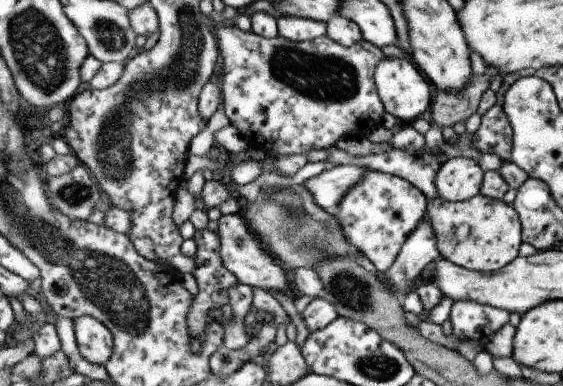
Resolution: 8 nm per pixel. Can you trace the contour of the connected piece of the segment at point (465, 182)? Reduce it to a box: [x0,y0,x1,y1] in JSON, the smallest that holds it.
[434,158,483,203]

